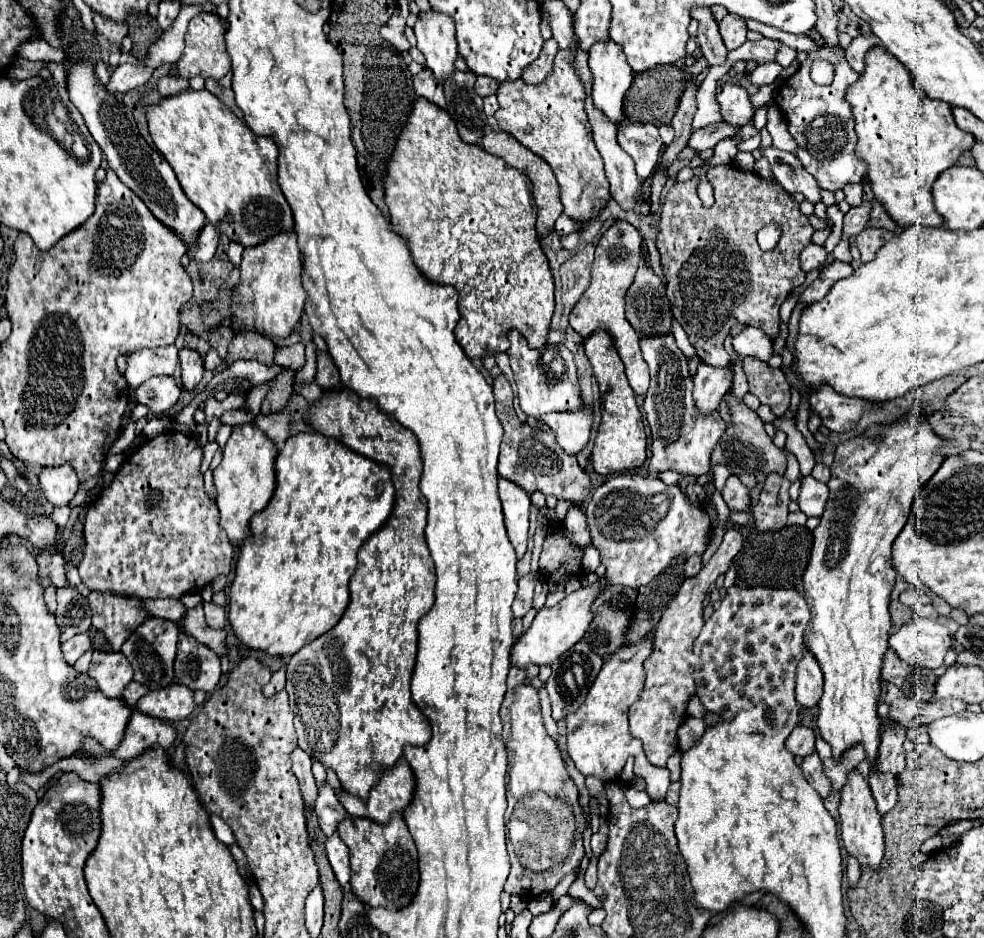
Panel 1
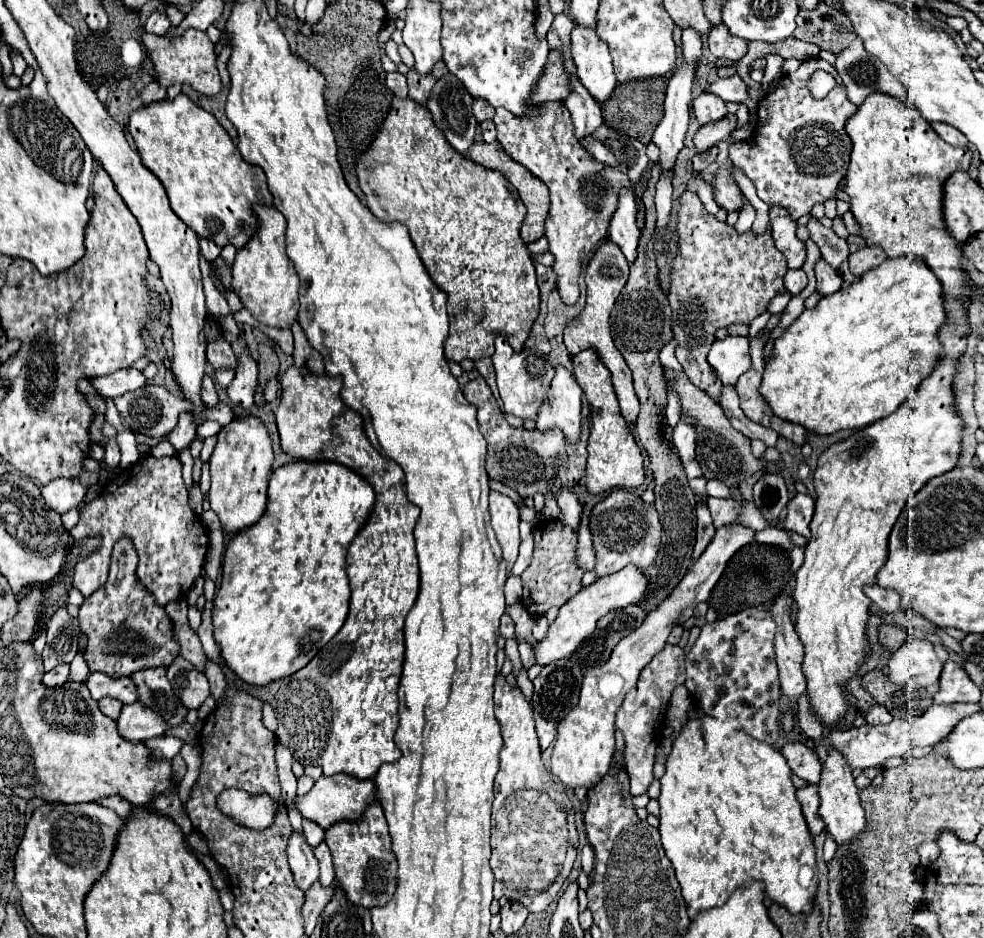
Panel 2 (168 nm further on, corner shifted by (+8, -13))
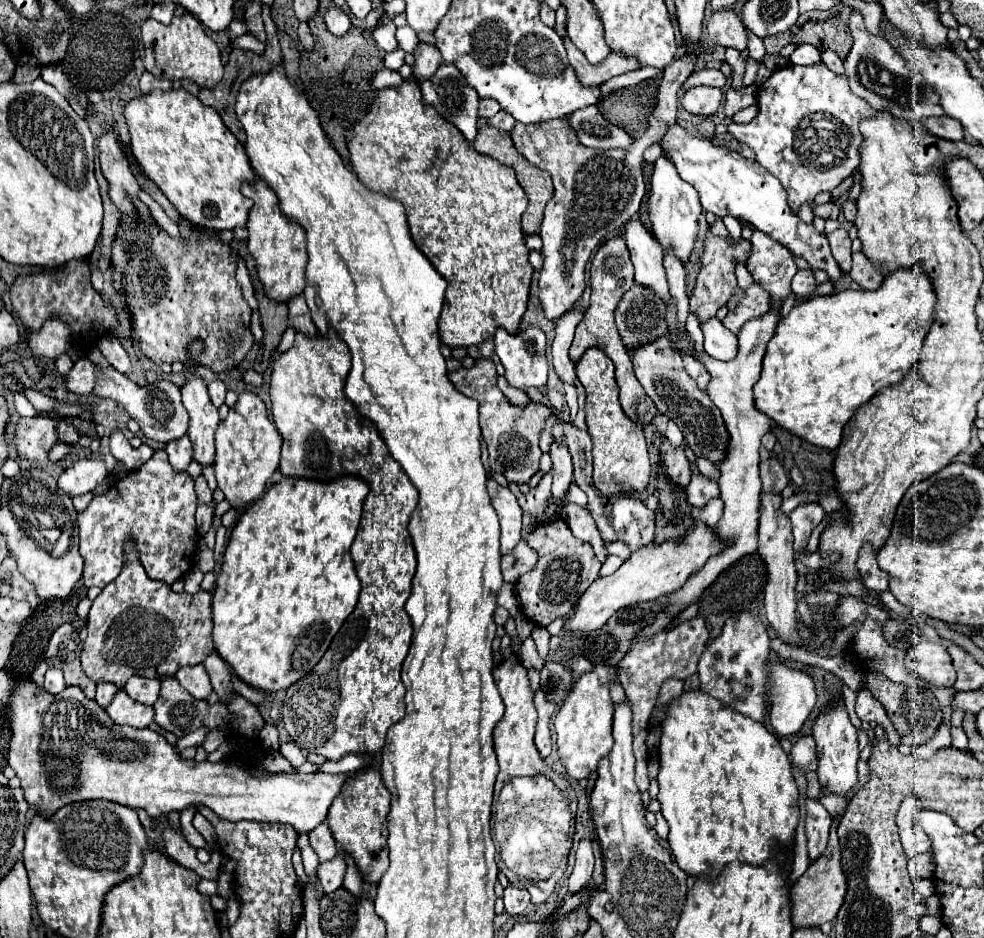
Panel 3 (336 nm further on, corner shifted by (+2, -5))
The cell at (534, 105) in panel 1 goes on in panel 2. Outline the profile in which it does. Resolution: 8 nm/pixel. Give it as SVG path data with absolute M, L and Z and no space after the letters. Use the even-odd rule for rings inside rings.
M562 101L542 103L542 107L538 107L538 115L522 115L522 119L518 119L516 115L510 115L510 111L506 111L502 107L496 107L496 115L492 121L498 131L498 135L496 135L498 143L504 147L504 151L514 161L518 161L528 171L532 171L532 175L536 175L540 181L544 181L550 189L552 201L550 201L550 213L548 213L548 221L546 221L546 237L550 241L550 253L554 253L554 257L556 257L554 271L558 275L556 285L558 285L560 297L566 305L572 305L578 301L578 275L580 275L582 259L602 239L606 239L608 223L610 223L610 217L616 207L616 195L622 185L628 185L628 177L622 175L618 169L612 169L612 167L606 167L606 165L594 161L580 147L580 143L574 137L574 125L570 121L570 113Z

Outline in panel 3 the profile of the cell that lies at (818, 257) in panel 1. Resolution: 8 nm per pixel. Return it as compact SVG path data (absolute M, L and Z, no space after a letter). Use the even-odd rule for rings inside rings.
M798 271L792 279L792 291L796 293L796 297L810 299L810 297L814 297L816 287L818 287L818 283L816 283L812 271Z

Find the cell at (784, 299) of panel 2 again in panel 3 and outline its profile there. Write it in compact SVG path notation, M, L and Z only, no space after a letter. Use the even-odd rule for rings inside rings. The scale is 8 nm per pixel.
M754 231L750 243L752 251L746 261L746 269L750 271L752 279L770 293L772 307L778 307L792 292L792 277L798 271L794 257L784 245L760 231Z

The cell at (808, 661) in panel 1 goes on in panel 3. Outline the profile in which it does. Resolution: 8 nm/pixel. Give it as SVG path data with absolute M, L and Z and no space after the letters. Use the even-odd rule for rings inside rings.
M766 493L760 495L760 543L758 543L758 555L764 559L764 567L768 567L768 579L764 585L764 615L768 623L778 631L778 635L788 641L796 643L800 639L798 635L798 623L796 623L796 581L798 573L794 567L794 551L792 551L792 527L788 515L780 511L782 495Z

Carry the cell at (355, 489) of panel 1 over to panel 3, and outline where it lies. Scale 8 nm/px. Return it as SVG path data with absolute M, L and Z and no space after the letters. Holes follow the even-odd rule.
M340 477L332 483L282 479L264 497L248 505L238 519L224 551L210 607L214 649L246 685L262 691L288 689L314 669L346 617L354 611L360 579L350 557L350 545L360 525L366 495L368 487L358 477Z

